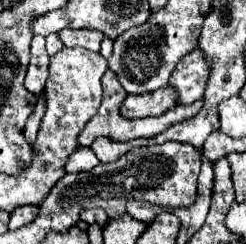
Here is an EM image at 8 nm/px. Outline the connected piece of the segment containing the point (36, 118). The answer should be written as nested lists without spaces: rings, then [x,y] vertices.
[[[39,96],[39,102],[37,102],[33,114],[29,116],[27,126],[25,126],[25,138],[27,138],[29,144],[35,142],[35,136],[37,136],[37,130],[39,130],[39,122],[41,122],[41,118],[43,118],[43,114],[45,114],[45,108],[43,108],[43,106],[45,106],[45,98]]]

